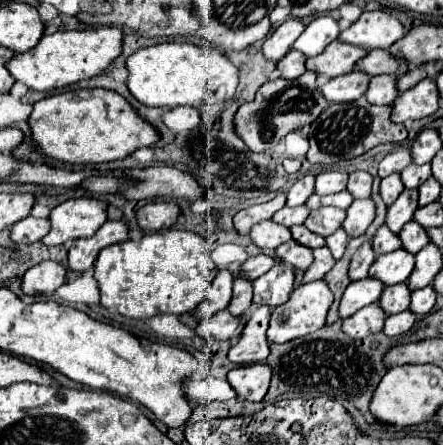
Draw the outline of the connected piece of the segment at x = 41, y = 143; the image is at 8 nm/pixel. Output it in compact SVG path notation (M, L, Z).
M78 89L44 97L34 103L34 109L28 117L28 125L32 131L34 149L50 159L68 165L96 165L96 163L124 159L132 151L140 147L150 147L152 143L158 141L158 131L152 125L148 125L142 117L138 117L138 113L128 105L124 97L106 89Z

